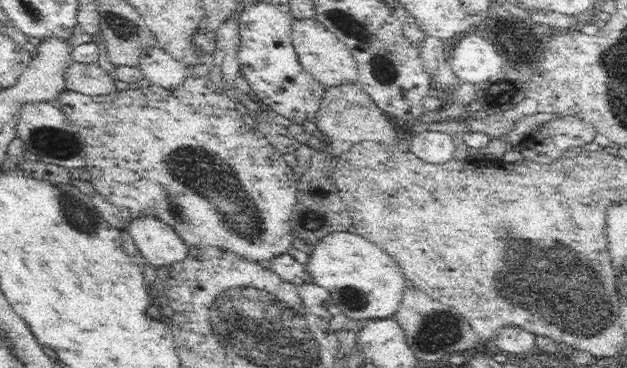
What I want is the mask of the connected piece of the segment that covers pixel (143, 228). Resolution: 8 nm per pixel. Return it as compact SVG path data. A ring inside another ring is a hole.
M140 217L125 228L139 249L139 257L143 257L145 264L151 265L153 269L171 269L188 259L189 249L182 240L169 225L155 218Z

